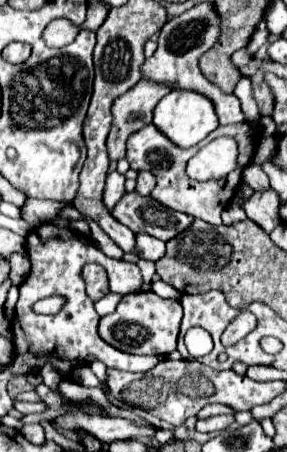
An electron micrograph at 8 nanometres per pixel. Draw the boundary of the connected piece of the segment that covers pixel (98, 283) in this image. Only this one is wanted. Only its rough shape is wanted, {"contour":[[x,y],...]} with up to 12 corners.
{"contour":[[99,264],[81,270],[87,296],[99,300],[109,294],[105,270]]}

